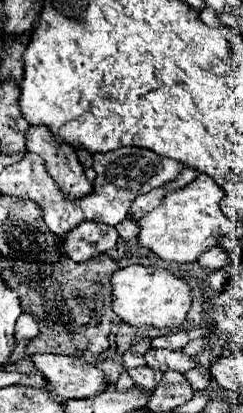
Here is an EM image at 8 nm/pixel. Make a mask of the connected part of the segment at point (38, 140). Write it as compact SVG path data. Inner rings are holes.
M30 125L26 131L26 149L38 153L46 161L50 177L68 197L82 197L92 191L92 185L84 177L84 169L76 157L76 151L72 147L66 147L66 143L58 143L54 135L50 135L48 127Z

